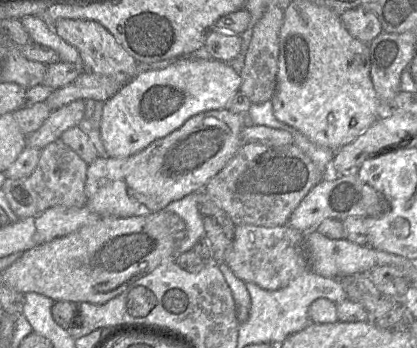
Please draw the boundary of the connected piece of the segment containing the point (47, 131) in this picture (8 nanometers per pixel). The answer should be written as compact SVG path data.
M76 100L60 109L53 110L43 125L27 136L27 147L42 150L60 139L61 135L72 127L78 126L85 117L84 100Z

